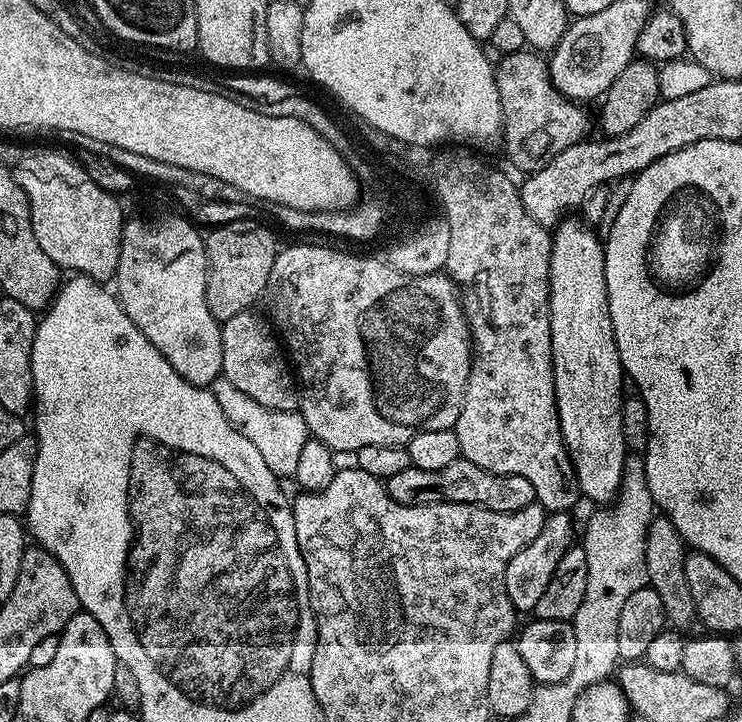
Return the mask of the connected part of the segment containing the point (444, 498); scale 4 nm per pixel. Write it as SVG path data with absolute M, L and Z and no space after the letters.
M463 458L450 462L450 466L442 470L418 470L413 467L401 470L386 482L386 487L390 499L402 506L473 504L495 512L513 512L526 510L526 506L536 503L536 491L530 478L522 478L518 474L494 474Z

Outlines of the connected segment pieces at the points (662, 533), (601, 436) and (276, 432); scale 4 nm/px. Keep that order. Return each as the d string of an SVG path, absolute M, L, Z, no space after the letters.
M660 514L648 527L646 540L646 570L648 571L647 587L658 590L658 598L662 598L664 619L675 631L685 638L705 635L704 623L698 618L698 606L694 606L694 597L690 595L690 585L686 578L686 558L689 549L674 522Z
M565 218L556 225L552 232L550 254L550 346L556 409L564 445L568 447L568 456L572 459L578 478L581 497L585 501L593 500L596 506L608 506L616 499L622 482L624 463L630 454L626 438L622 434L622 406L626 399L623 378L626 373L620 361L610 318L604 245L601 237L583 219L572 219Z
M222 374L210 387L214 398L218 398L218 406L222 406L222 414L226 414L230 426L234 426L238 434L243 434L256 447L272 473L277 478L295 477L302 450L310 438L300 411L270 410L266 406L261 406L259 402L254 402L254 398L238 390L238 386L234 386L234 382L230 382Z

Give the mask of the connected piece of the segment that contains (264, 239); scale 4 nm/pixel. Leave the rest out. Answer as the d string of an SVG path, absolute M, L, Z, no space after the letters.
M248 226L213 227L204 241L204 249L208 252L206 302L210 314L221 322L249 311L255 305L252 303L263 297L270 270L274 270L278 251L275 234L268 228L244 227Z

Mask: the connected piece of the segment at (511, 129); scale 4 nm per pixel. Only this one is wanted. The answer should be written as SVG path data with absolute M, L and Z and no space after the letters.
M532 50L522 52L509 52L499 57L496 69L496 85L498 86L498 98L502 102L502 118L504 130L502 133L502 149L508 155L508 160L516 168L521 168L521 173L537 172L546 162L550 162L566 146L574 146L579 140L585 139L588 132L588 116L583 112L581 105L575 100L568 100L558 89L552 85L552 79L548 73L548 65L545 57Z

